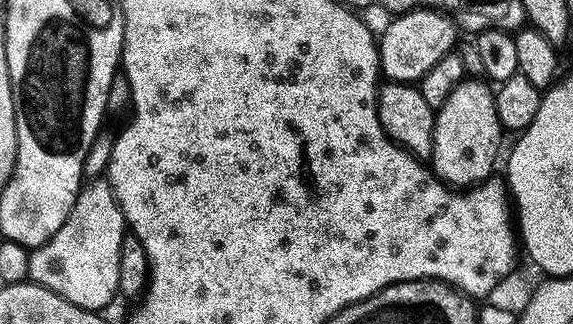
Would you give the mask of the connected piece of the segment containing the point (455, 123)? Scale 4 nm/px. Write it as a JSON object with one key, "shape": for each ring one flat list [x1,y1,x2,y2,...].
{"shape":[[466,80,452,93,442,109,436,111,434,128,434,152,430,159,430,169,437,176,444,174,484,174,497,173,496,161,504,146,506,131,498,120,498,108,493,87,487,81]]}

